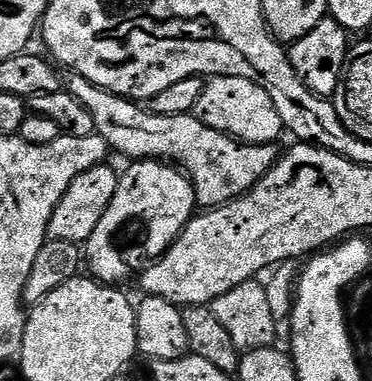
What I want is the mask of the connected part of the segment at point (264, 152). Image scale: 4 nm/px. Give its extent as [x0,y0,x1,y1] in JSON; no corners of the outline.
[64,72,280,208]

